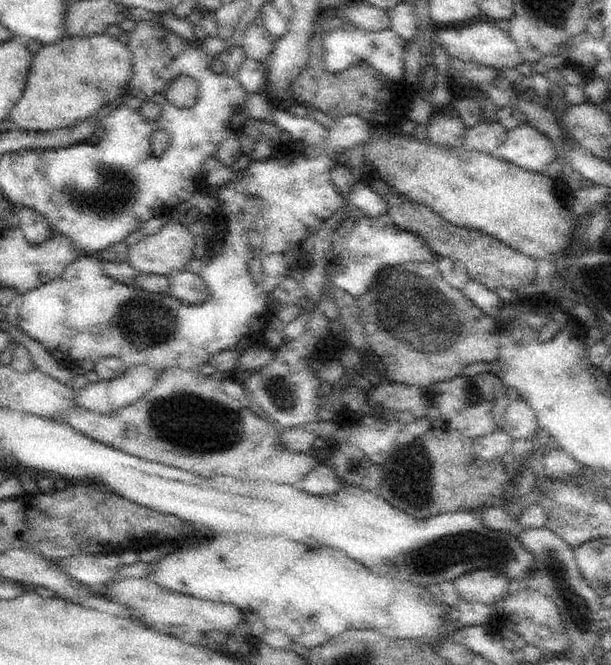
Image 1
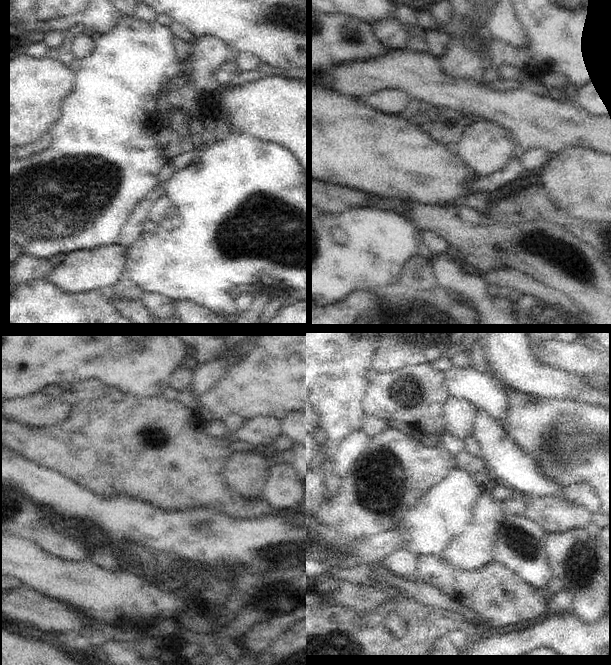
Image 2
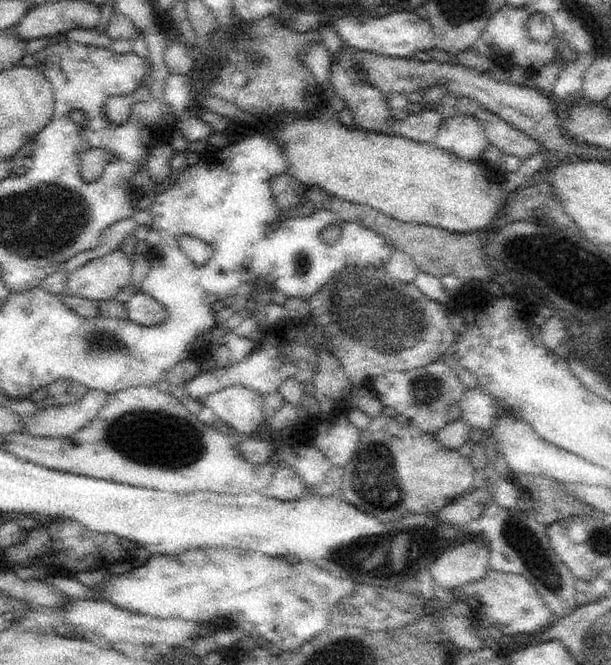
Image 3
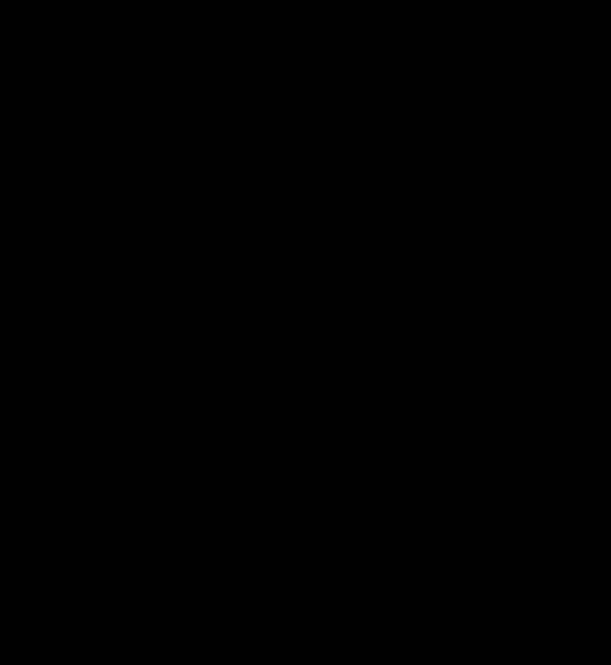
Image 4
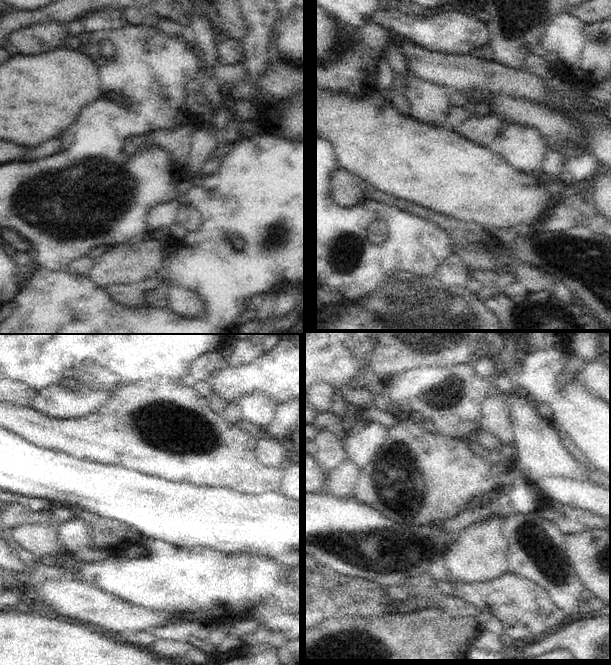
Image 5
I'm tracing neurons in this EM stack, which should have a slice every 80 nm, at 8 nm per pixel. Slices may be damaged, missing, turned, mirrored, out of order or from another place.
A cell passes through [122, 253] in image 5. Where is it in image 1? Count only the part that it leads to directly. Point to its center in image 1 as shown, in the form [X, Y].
[163, 253]

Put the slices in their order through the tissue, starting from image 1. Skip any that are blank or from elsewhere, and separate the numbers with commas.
1, 3, 5, 2

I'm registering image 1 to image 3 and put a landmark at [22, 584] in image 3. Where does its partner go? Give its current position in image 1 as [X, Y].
[51, 553]

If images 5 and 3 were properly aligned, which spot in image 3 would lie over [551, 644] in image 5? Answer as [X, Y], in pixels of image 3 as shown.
[545, 638]

